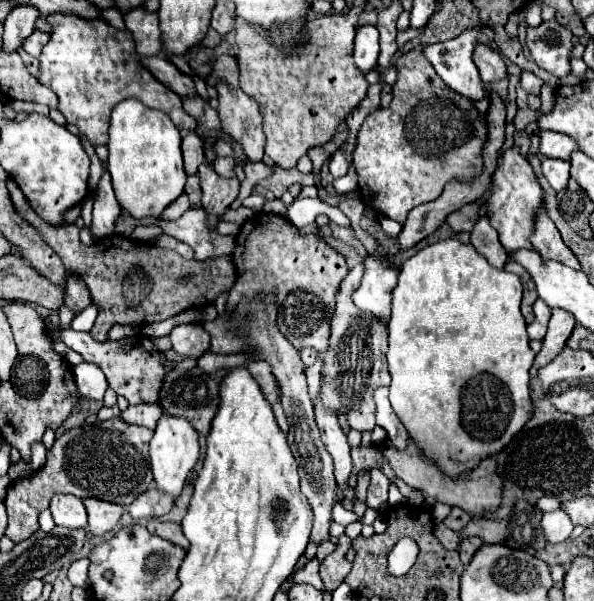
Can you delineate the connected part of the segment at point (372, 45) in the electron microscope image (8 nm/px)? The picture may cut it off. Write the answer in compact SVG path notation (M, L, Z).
M361 26L355 36L355 66L367 74L377 66L379 58L379 32L375 26Z

